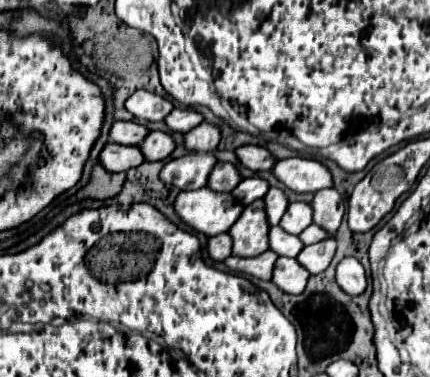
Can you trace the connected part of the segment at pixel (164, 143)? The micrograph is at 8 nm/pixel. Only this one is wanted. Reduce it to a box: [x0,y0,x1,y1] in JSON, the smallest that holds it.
[140,132,176,162]

